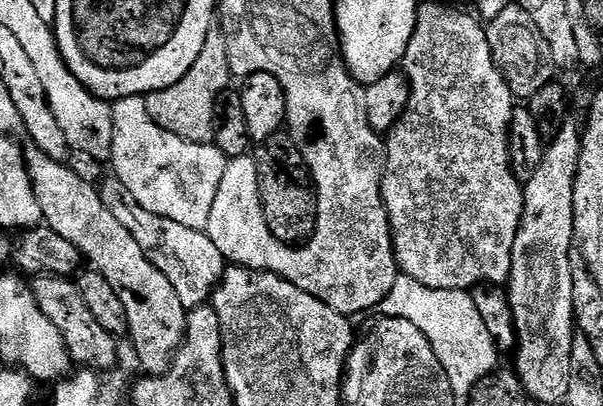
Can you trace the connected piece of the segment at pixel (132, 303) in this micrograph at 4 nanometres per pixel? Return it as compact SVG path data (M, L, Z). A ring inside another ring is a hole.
M35 145L24 147L24 160L28 162L30 181L38 197L43 222L54 229L54 233L66 237L87 262L88 259L92 262L89 263L91 270L102 273L112 288L120 292L128 321L127 334L132 335L136 359L147 374L160 375L184 341L189 308L178 301L174 285L170 285L163 273L154 269L146 253L142 253L142 245L130 237L130 229L121 225L114 213L102 205L102 197L95 186L91 187L78 172L71 171L67 162L50 158Z

